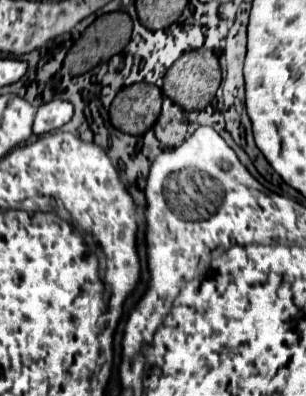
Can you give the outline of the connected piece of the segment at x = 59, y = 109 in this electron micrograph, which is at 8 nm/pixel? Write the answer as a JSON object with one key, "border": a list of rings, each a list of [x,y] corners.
{"border":[[[50,101],[50,103],[44,103],[36,111],[32,131],[36,135],[44,135],[44,133],[50,133],[54,129],[60,129],[62,125],[66,125],[72,119],[72,113],[74,113],[74,107],[68,101]]]}

